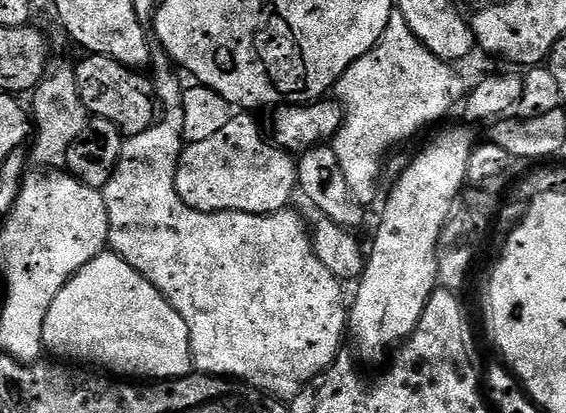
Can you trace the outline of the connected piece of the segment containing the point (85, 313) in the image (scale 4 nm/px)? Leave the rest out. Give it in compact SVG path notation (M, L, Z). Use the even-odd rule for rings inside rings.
M113 251L96 255L74 277L68 279L67 285L53 299L44 320L42 348L47 354L55 353L50 354L55 358L70 363L85 363L122 379L169 381L176 377L188 377L194 369L188 323L180 319L172 303L168 303L168 299L164 299L164 295L160 295L160 291L156 291L156 287L152 287L144 275L140 275L140 271L133 269L125 257Z

